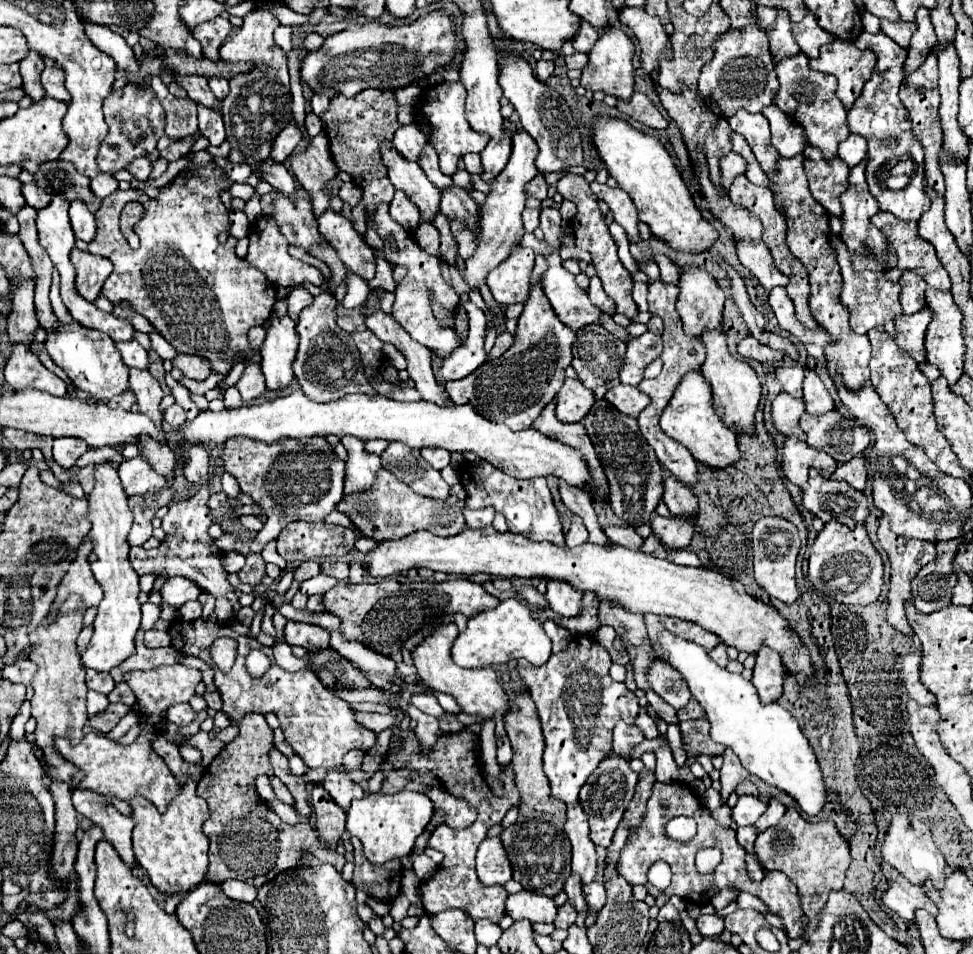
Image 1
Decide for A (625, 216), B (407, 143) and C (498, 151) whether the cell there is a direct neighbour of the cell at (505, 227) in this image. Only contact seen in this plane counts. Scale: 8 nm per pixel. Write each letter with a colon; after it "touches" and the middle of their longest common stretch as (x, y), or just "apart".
A: apart
B: apart
C: touches (506, 162)

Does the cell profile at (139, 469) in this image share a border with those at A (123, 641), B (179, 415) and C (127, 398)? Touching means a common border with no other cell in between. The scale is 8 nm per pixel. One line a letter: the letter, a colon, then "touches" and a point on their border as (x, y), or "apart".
A: touches (120, 482)
B: apart
C: apart

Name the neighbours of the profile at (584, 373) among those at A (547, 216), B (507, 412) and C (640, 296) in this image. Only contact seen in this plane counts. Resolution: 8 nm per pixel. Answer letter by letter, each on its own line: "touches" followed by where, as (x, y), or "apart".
A: apart
B: touches (573, 346)
C: apart

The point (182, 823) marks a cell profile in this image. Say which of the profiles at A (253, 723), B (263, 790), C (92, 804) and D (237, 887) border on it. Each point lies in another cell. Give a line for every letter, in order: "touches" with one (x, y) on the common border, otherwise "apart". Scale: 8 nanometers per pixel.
A: touches (202, 828)
B: apart
C: touches (131, 841)
D: apart

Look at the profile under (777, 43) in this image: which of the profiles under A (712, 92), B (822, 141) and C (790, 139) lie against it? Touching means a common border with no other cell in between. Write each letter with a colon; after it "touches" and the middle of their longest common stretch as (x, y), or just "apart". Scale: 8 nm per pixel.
A: touches (769, 44)
B: touches (788, 57)
C: apart

